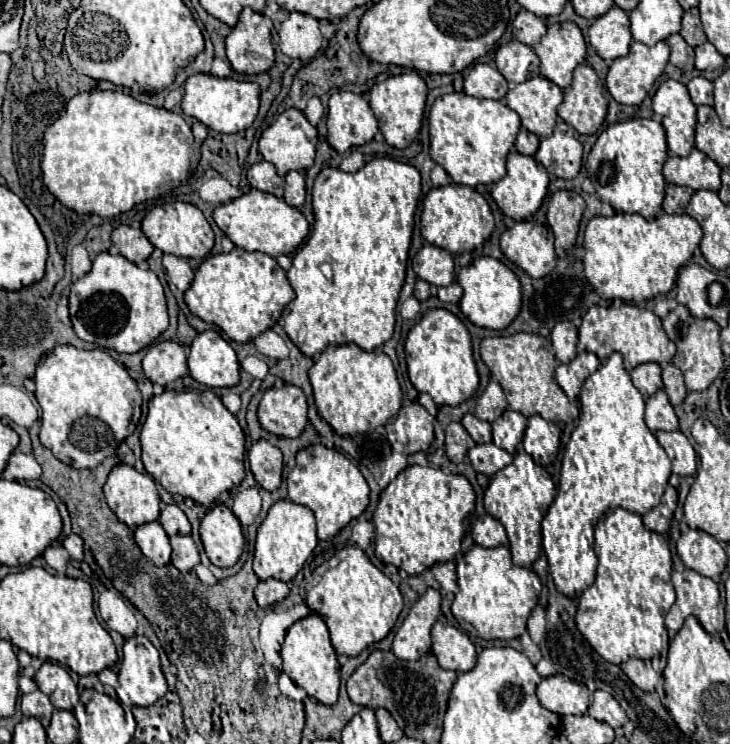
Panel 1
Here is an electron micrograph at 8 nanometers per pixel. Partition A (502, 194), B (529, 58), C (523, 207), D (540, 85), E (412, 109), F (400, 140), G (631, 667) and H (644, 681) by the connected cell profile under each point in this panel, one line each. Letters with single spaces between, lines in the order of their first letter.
A C
B
D
E F
G H

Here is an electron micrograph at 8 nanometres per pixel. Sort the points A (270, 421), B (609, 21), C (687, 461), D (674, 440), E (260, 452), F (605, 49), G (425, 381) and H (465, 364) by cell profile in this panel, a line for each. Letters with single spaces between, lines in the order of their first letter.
A
B F
C D
E
G H

